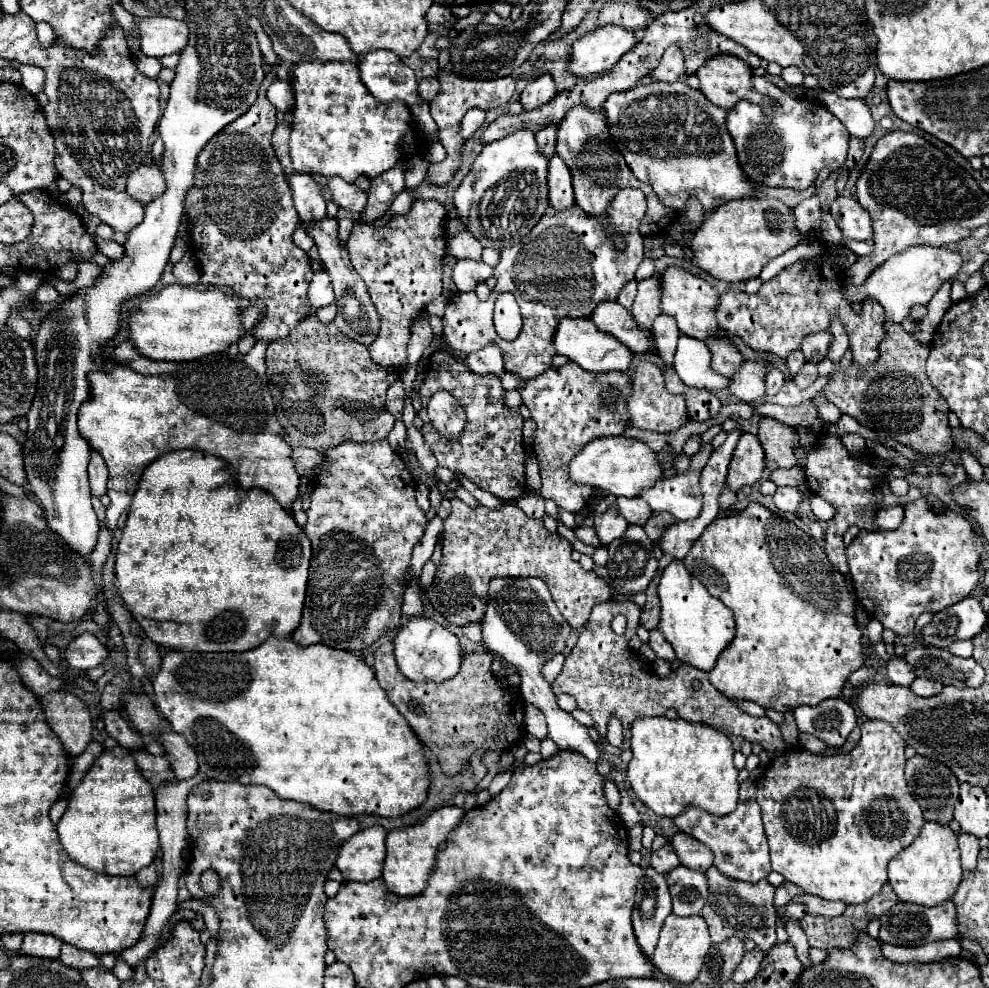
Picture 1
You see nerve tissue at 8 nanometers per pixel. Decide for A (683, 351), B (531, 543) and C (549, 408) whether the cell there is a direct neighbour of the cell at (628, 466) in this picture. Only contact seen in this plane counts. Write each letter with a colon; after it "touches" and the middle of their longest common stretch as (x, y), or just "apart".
A: apart
B: apart
C: touches (579, 452)

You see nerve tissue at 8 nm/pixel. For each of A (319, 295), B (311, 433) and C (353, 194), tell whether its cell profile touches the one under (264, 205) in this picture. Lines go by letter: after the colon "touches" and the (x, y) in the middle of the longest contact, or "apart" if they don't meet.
A: touches (307, 292)
B: touches (292, 328)
C: apart

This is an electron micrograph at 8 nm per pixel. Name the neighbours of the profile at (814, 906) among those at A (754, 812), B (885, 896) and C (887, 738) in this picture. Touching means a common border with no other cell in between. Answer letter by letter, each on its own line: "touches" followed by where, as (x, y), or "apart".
A: apart
B: touches (826, 916)
C: touches (826, 898)

